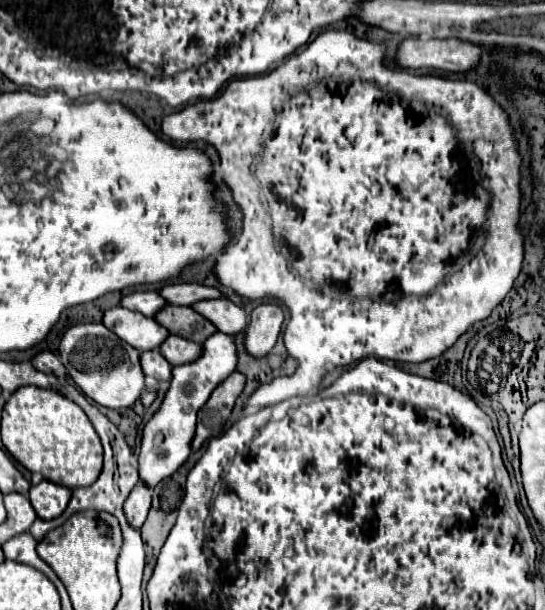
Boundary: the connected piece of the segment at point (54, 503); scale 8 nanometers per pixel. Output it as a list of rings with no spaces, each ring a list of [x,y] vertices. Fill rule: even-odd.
[[[42,480],[40,484],[30,488],[30,502],[36,514],[44,520],[60,516],[68,506],[68,500],[70,500],[70,490],[48,480]]]

